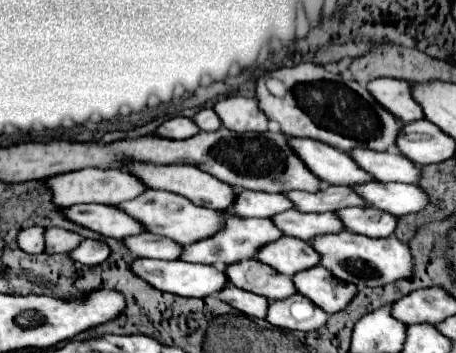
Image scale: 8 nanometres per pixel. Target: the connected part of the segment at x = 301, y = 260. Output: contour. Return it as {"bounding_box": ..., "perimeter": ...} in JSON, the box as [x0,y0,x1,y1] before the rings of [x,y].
{"bounding_box":[255,236,319,276],"perimeter":[[[281,236],[275,242],[261,246],[255,258],[285,276],[293,276],[299,270],[307,270],[319,264],[319,256],[305,240],[289,236]]]}

